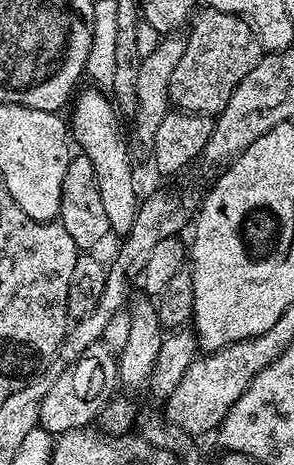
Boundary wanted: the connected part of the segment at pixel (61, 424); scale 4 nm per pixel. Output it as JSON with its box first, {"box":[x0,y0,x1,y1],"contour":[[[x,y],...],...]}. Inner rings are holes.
{"box":[39,342,119,434],"contour":[[[104,342],[83,350],[83,354],[74,364],[66,364],[54,375],[51,390],[47,390],[47,398],[39,410],[40,427],[46,428],[51,434],[60,434],[76,428],[88,428],[100,417],[101,411],[110,400],[114,399],[116,388],[119,388],[117,375],[117,356]]]}

